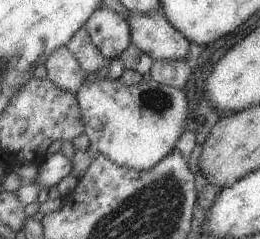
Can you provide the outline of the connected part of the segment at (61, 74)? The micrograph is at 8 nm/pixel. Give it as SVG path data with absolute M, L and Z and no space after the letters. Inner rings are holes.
M65 46L55 48L43 62L47 71L46 78L55 84L57 88L71 94L77 92L77 88L85 80L85 72L75 60L75 56Z

